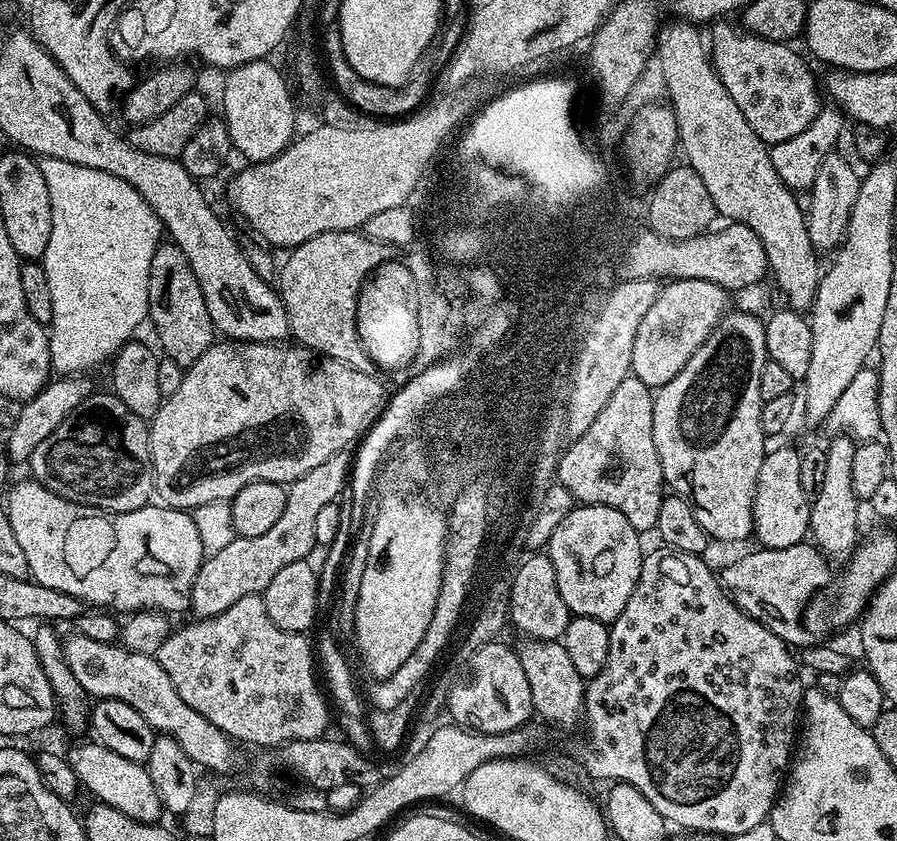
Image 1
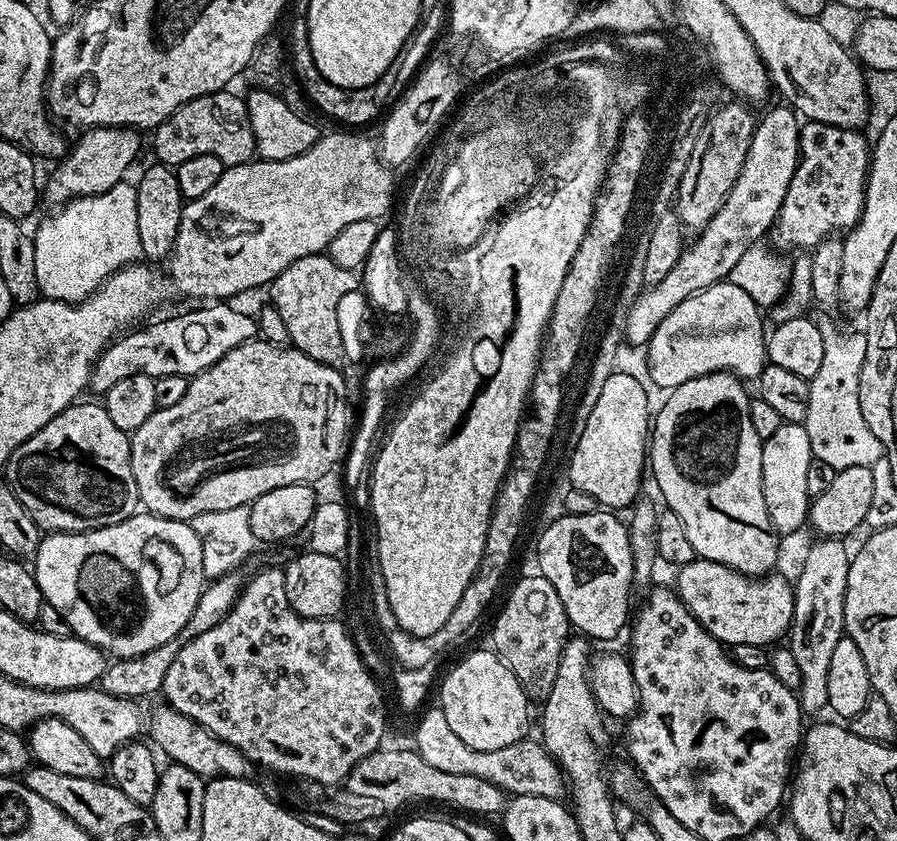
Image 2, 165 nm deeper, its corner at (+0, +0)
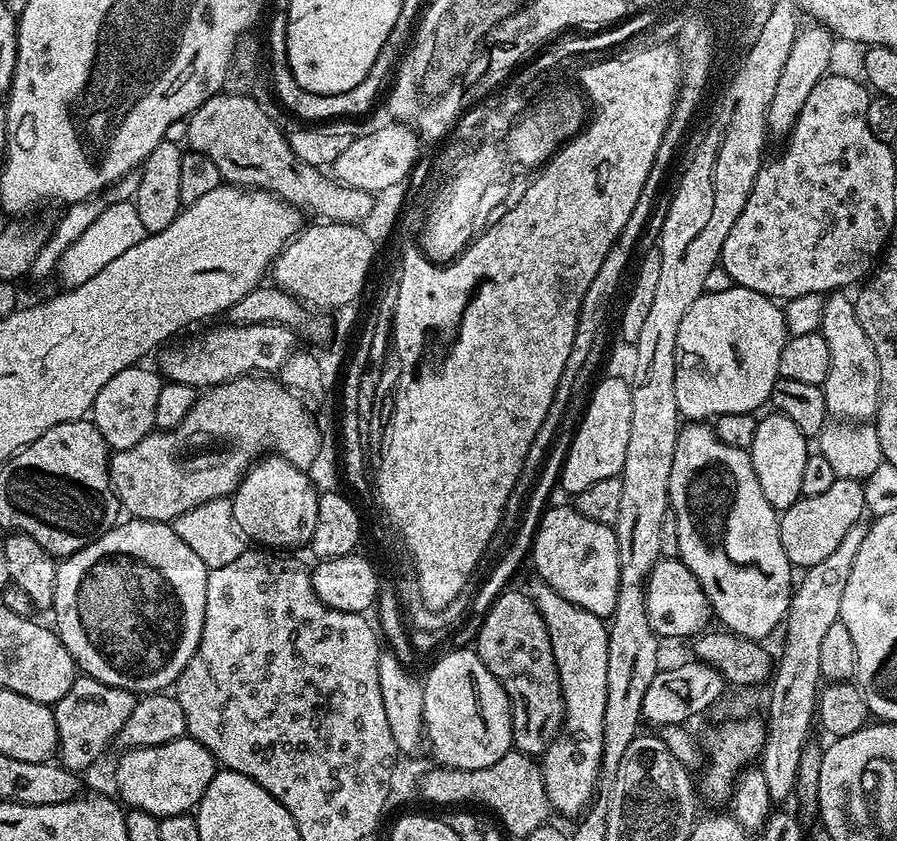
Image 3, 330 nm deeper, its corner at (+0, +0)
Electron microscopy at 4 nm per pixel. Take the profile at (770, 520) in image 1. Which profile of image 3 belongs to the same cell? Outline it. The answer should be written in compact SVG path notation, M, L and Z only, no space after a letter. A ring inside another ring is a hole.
M772 410L769 413L769 416L761 415L756 421L750 455L758 486L762 486L762 494L766 494L766 502L770 502L774 509L783 510L794 506L794 502L801 497L802 474L810 454L810 440L781 412Z

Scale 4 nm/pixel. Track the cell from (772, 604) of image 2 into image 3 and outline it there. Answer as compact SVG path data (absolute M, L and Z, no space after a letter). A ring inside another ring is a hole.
M662 558L656 563L654 570L648 575L644 593L646 614L657 637L690 636L689 638L692 638L709 627L710 609L706 594L698 578L694 578L691 570L678 558Z

